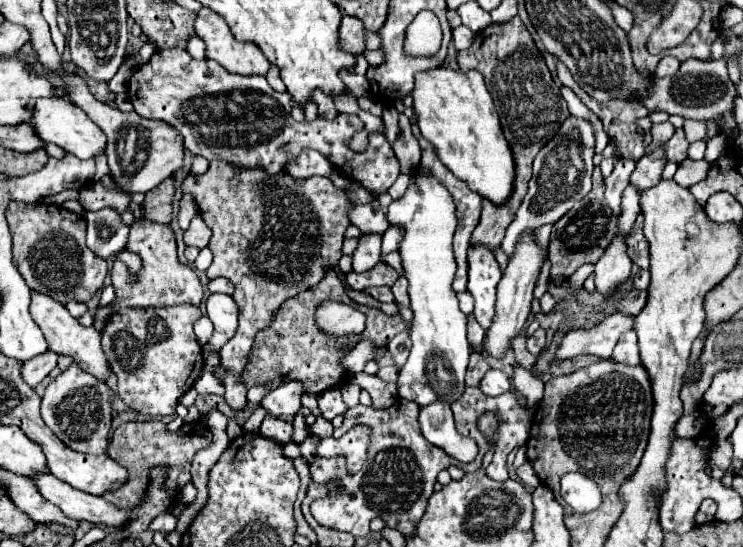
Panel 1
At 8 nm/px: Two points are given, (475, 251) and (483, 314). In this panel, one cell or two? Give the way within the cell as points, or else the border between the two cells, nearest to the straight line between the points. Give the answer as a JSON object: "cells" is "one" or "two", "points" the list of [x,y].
{"cells":"one","points":[[476,284]]}

